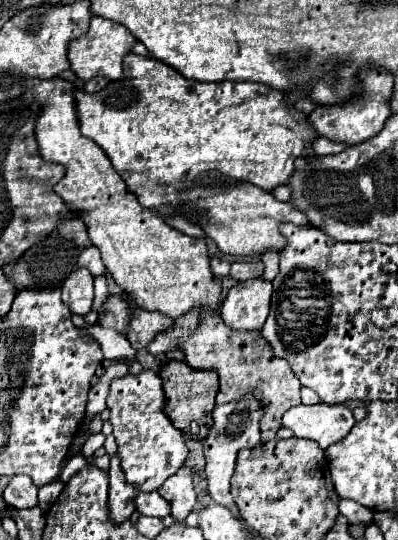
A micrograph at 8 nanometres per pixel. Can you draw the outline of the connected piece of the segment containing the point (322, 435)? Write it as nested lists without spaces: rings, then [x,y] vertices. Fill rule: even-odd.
[[[299,404],[291,408],[287,416],[283,416],[283,426],[291,428],[297,438],[315,440],[325,450],[341,442],[351,432],[351,428],[355,426],[355,418],[345,404]]]

